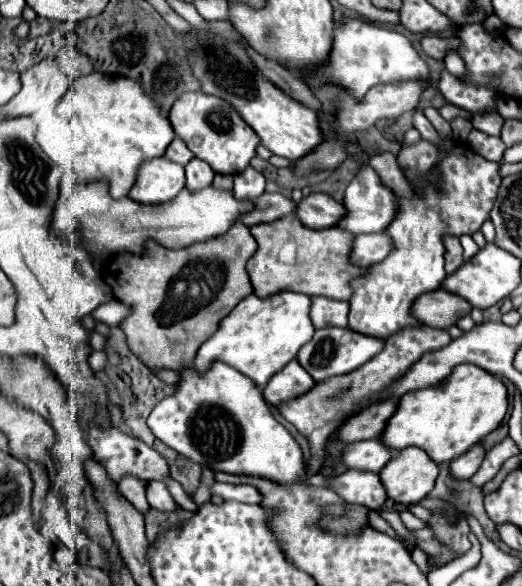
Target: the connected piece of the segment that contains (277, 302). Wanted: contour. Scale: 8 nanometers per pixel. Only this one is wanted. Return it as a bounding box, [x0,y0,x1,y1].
[194,292,314,388]

